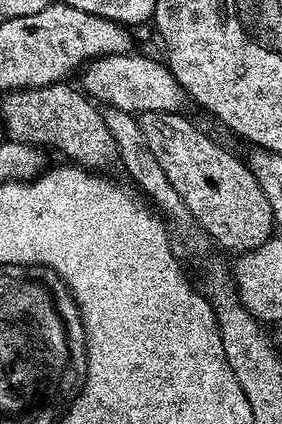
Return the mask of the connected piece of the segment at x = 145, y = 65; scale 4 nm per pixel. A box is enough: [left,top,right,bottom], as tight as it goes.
[81,52,189,114]

